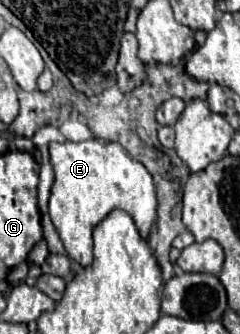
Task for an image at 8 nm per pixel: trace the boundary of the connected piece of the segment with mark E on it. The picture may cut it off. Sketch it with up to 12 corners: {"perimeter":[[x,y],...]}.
{"perimeter":[[51,143],[51,221],[67,255],[93,263],[113,209],[143,239],[153,177],[119,143]]}

